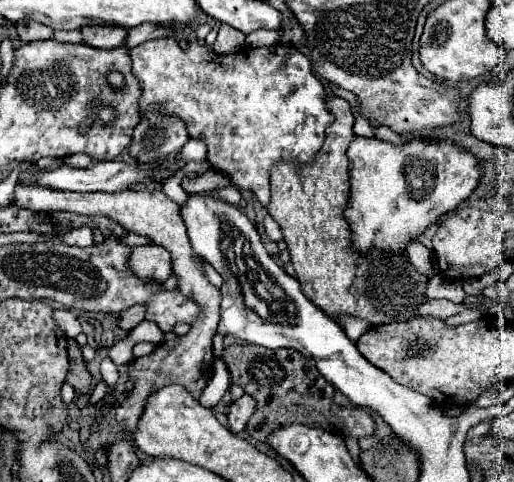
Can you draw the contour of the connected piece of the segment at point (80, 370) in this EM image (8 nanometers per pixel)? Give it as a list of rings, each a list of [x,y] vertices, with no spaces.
[[[68,338],[68,358],[70,358],[70,370],[66,376],[66,384],[70,384],[76,392],[86,394],[90,390],[92,378],[90,372],[86,370],[86,360],[82,358],[82,350],[74,338]]]

